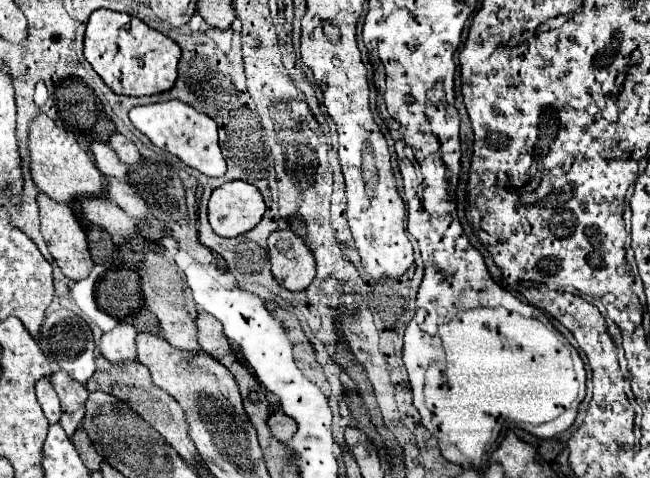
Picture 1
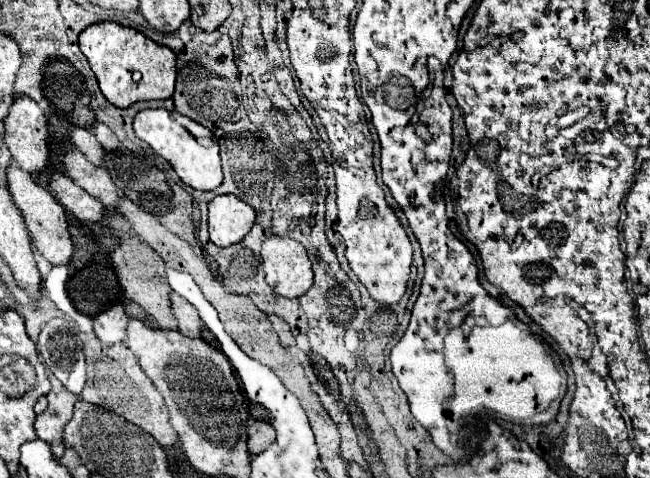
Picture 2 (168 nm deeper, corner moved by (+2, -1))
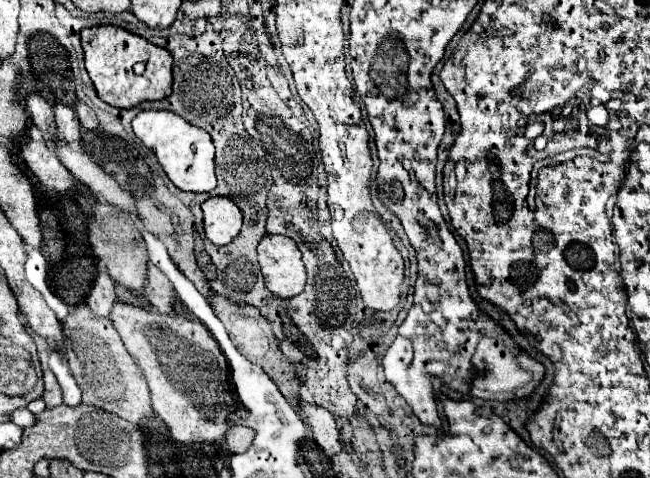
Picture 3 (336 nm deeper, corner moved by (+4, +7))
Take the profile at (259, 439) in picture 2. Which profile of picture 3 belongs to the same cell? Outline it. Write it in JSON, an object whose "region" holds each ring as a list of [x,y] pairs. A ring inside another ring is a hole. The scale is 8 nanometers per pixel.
{"region":[[[243,425],[231,427],[225,437],[225,449],[229,453],[243,453],[251,445],[253,437],[255,437],[255,433],[249,431],[249,427],[243,427]]]}

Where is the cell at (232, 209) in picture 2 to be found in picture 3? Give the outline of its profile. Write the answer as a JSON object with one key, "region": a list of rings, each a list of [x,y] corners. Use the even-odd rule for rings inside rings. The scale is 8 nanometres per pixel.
{"region":[[[211,197],[203,205],[203,229],[213,245],[231,243],[243,225],[241,209],[229,197]]]}

